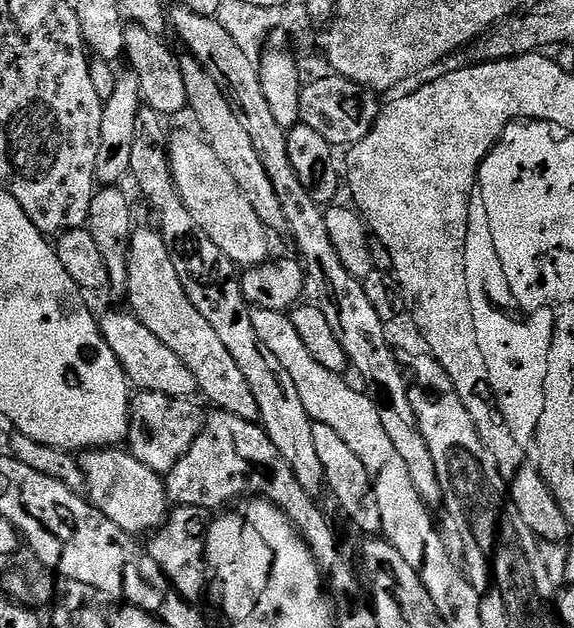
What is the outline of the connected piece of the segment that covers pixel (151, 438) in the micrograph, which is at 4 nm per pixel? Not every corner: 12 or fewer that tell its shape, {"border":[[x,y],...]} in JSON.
{"border":[[190,398],[131,401],[130,454],[166,473],[201,433]]}

